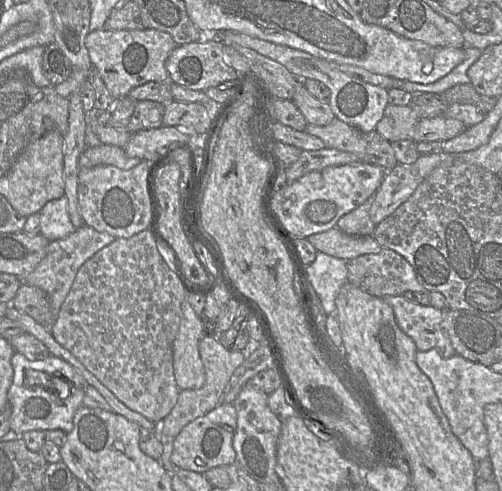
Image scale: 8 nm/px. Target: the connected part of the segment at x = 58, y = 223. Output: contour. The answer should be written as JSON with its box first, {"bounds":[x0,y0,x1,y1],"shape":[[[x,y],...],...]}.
{"bounds":[39,195,77,242],"shape":[[[65,195],[47,202],[39,212],[40,234],[49,242],[63,239],[77,229],[68,214],[68,200]]]}

